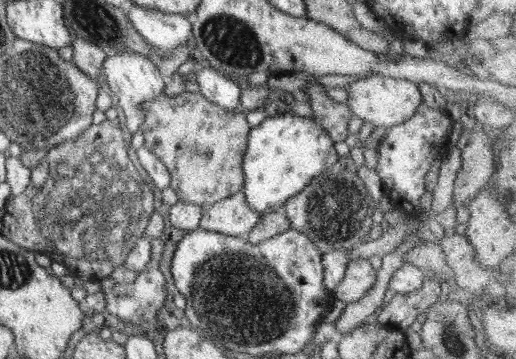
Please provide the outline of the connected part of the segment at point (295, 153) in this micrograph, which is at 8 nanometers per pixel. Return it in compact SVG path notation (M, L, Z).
M291 115L265 119L258 126L250 128L247 149L243 154L245 185L242 189L247 204L261 215L281 209L289 199L302 193L303 189L311 183L311 179L321 175L329 167L337 165L338 156L335 142L317 120L301 116L291 117Z

